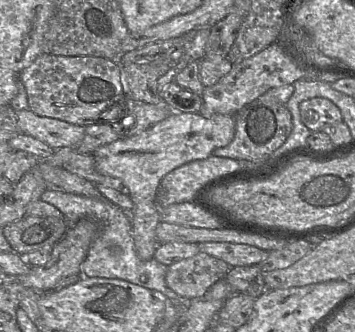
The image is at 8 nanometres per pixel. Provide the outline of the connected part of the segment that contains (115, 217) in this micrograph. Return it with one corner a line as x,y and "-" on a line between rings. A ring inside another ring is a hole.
52,190
44,191
40,200
56,207
63,214
63,218
68,222
69,226
83,218
91,218
101,224
100,234
91,243
87,256
81,264
82,277
117,278
159,291
174,303
186,302
166,285
165,275
168,266
154,258
143,261
137,256
132,237
131,222
128,215
120,207
104,196
101,196
101,198
88,198
-
141,275
146,276
146,281
142,282
140,280

